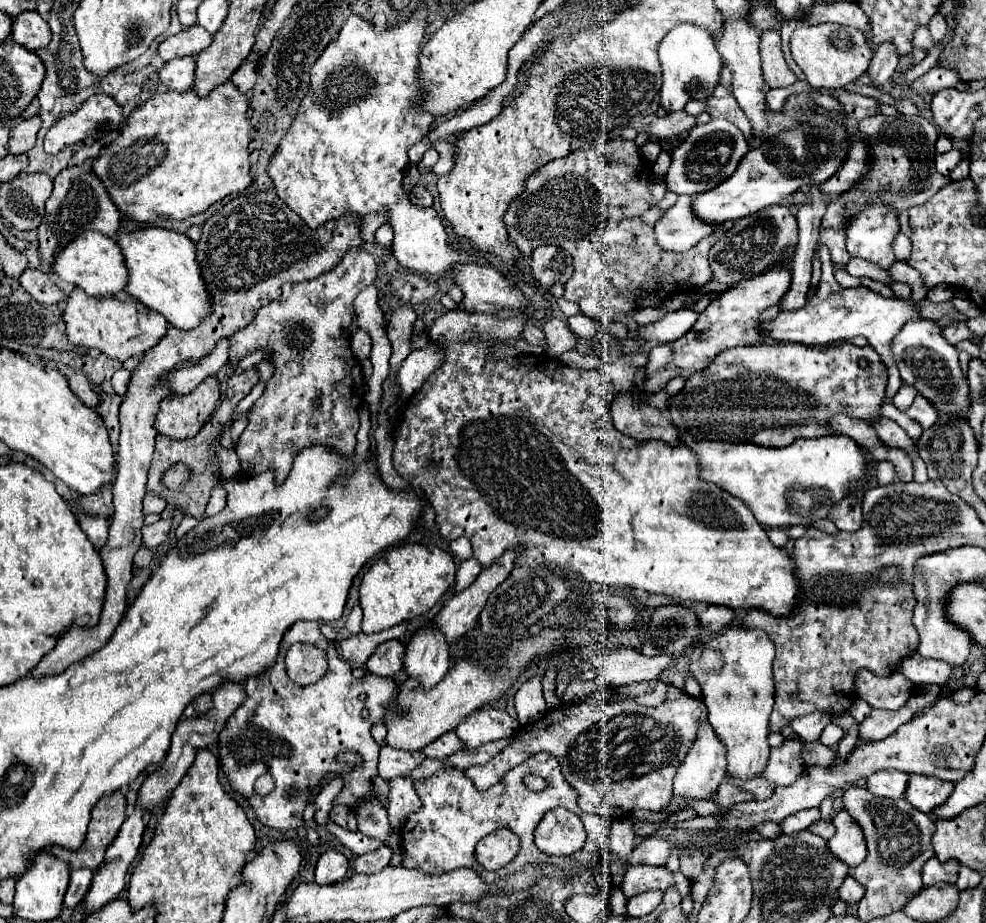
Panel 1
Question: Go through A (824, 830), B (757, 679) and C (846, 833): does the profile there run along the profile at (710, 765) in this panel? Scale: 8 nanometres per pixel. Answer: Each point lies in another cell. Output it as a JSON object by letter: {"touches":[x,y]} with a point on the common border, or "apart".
{"A":"apart","B":{"touches":[721,742]},"C":"apart"}

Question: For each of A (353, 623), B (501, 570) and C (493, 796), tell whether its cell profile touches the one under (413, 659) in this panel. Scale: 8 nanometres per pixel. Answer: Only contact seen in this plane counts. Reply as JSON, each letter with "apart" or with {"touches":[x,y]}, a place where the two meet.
{"A":"apart","B":{"touches":[440,630]},"C":"apart"}

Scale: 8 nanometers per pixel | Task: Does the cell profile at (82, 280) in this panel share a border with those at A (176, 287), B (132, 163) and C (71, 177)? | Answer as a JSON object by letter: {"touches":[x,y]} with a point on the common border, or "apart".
{"A":{"touches":[124,261]},"B":"apart","C":{"touches":[75,237]}}

